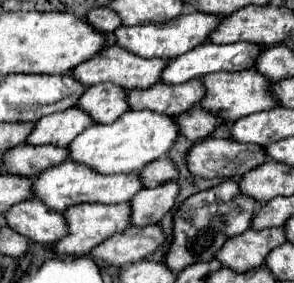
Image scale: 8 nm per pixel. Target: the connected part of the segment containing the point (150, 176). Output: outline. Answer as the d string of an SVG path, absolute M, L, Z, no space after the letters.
M158 158L158 160L150 162L146 168L142 168L140 174L142 174L142 182L146 188L156 188L170 180L178 180L178 176L180 176L178 168L168 158Z

